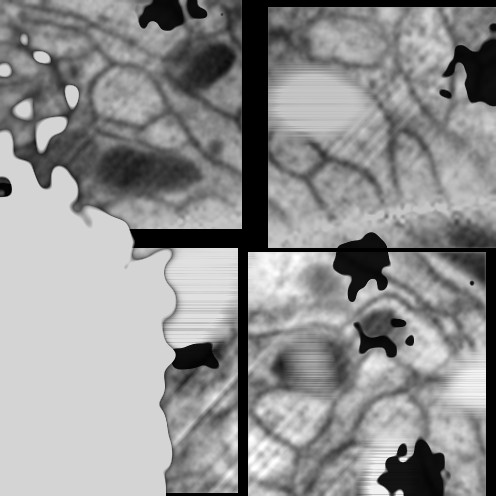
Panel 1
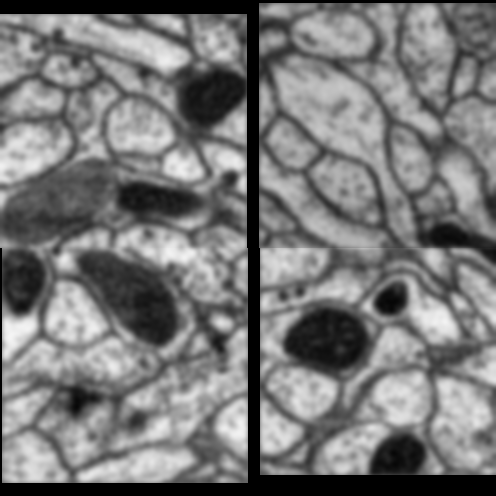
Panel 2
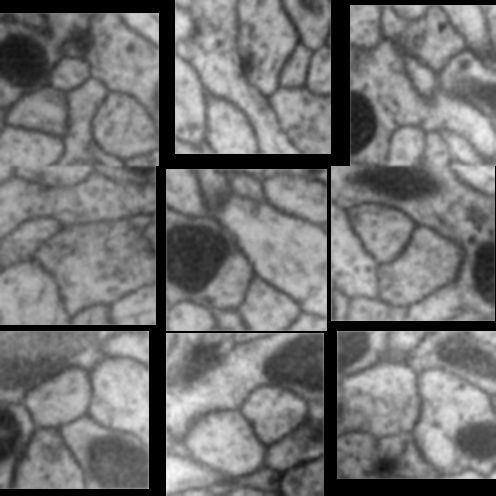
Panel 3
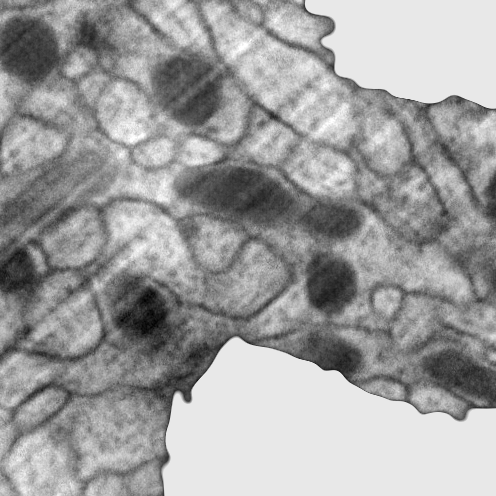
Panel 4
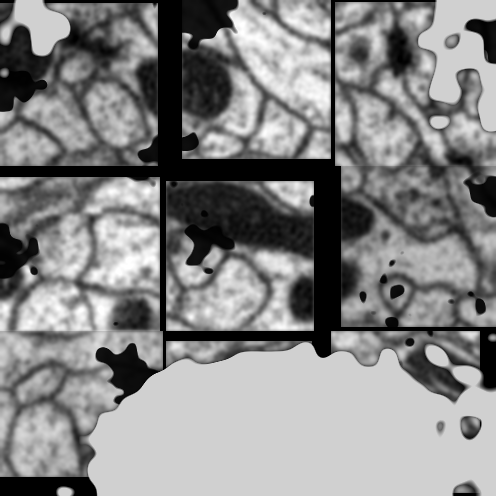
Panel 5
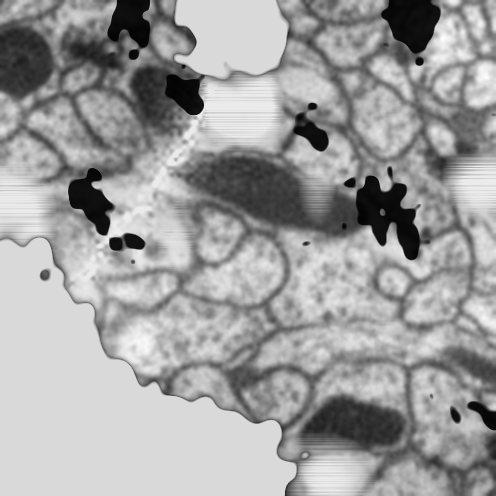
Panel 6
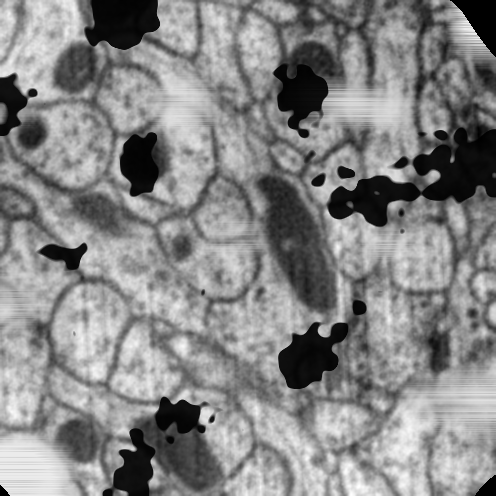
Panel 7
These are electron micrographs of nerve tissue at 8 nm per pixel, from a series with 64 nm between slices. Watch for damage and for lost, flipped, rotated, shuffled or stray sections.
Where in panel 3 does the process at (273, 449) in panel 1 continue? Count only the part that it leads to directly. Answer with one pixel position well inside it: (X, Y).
(223, 440)

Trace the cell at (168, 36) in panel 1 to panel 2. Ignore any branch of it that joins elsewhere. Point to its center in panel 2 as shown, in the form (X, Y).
(59, 20)

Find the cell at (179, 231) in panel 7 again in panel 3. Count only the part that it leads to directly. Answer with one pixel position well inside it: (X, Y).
(431, 261)

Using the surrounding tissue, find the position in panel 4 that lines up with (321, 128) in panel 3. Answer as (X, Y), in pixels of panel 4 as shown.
(477, 140)

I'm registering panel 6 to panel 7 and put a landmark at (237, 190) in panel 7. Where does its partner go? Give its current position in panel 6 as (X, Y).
(204, 206)

